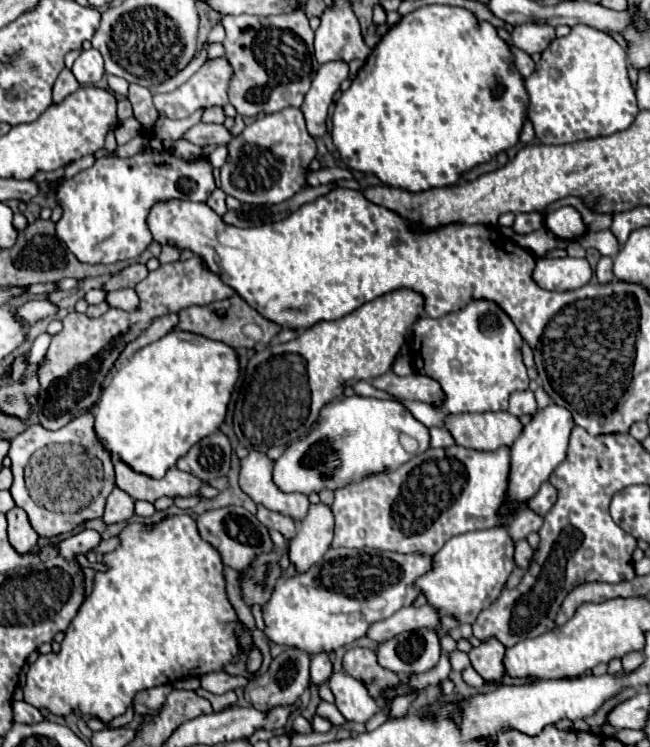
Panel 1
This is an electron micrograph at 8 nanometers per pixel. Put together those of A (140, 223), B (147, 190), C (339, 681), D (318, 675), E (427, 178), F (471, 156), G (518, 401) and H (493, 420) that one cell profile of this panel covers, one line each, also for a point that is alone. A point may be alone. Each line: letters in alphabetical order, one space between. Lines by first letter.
A B
C
D
E F
G
H

